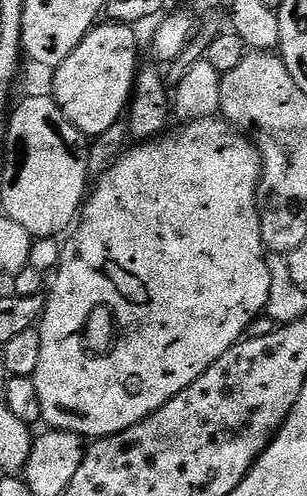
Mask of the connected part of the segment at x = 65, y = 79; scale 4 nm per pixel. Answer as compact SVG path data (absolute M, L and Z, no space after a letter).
M102 22L90 29L89 34L82 39L80 46L64 58L64 62L53 69L54 89L52 95L54 101L60 106L64 118L72 122L82 131L87 138L96 138L108 131L113 124L123 119L130 103L130 97L134 91L134 77L138 75L140 59L138 60L138 36L133 27L128 24L116 24L113 22Z

